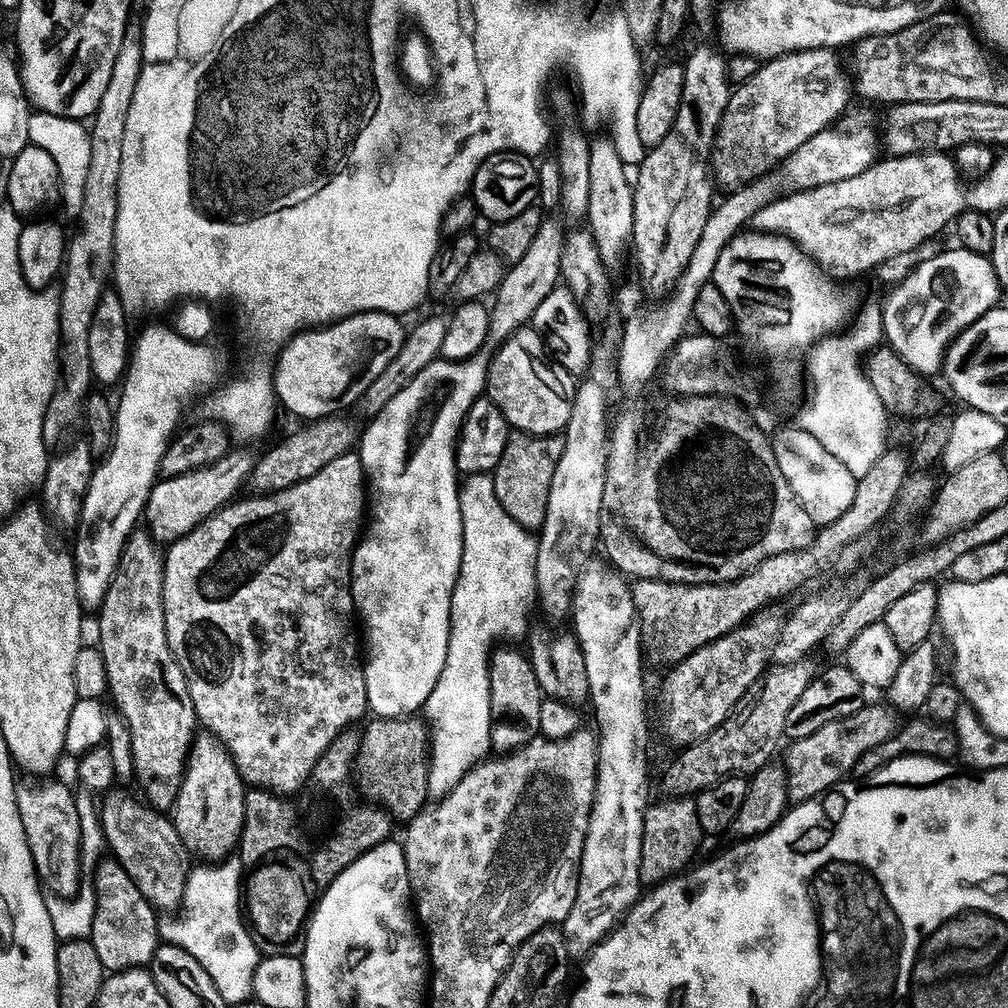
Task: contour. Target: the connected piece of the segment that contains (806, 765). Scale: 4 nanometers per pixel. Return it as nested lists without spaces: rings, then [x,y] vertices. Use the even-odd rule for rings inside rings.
[[[868,702],[854,714],[838,718],[838,722],[829,722],[827,726],[821,726],[806,738],[791,741],[787,745],[788,749],[783,749],[782,776],[786,781],[787,799],[793,805],[815,800],[823,797],[823,792],[834,787],[844,775],[847,777],[858,758],[866,754],[866,750],[874,750],[874,746],[886,742],[886,738],[890,738],[893,732],[897,731],[898,724],[892,721],[893,713],[888,712],[880,705]]]

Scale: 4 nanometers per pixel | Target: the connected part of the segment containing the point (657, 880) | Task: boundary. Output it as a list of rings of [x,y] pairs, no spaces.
[[[674,798],[664,803],[666,804],[653,803],[644,810],[644,833],[638,862],[640,883],[644,886],[662,884],[673,876],[681,875],[693,863],[692,855],[700,848],[702,833],[695,799]]]

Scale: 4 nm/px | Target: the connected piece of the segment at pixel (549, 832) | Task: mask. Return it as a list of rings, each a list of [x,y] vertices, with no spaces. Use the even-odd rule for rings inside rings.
[[[577,730],[573,732],[567,741],[537,738],[535,740],[531,740],[529,744],[525,744],[523,748],[516,749],[516,751],[511,754],[504,754],[499,758],[492,758],[496,760],[485,759],[483,762],[477,764],[475,768],[471,768],[471,770],[469,770],[469,772],[466,773],[465,776],[463,776],[463,778],[459,780],[445,796],[439,797],[438,802],[433,803],[436,805],[434,805],[432,809],[429,807],[427,810],[421,811],[420,815],[407,825],[408,837],[406,837],[405,840],[402,840],[402,847],[404,849],[404,857],[406,858],[408,881],[412,887],[412,898],[413,901],[420,907],[420,912],[424,912],[424,921],[426,921],[426,926],[424,928],[432,928],[432,952],[428,955],[428,959],[430,961],[430,978],[464,978],[464,974],[476,974],[476,980],[472,980],[472,988],[495,990],[496,988],[490,988],[490,986],[486,986],[486,984],[484,984],[484,982],[488,982],[488,980],[490,980],[490,978],[488,978],[488,972],[501,972],[502,974],[508,969],[509,965],[496,964],[496,962],[498,962],[498,952],[500,952],[500,948],[492,948],[492,942],[494,942],[494,940],[490,940],[490,938],[496,938],[496,932],[500,930],[500,928],[496,928],[496,924],[500,924],[500,920],[514,920],[514,914],[520,914],[520,912],[522,912],[522,910],[524,910],[524,908],[532,902],[532,898],[534,898],[534,896],[542,890],[542,886],[550,880],[550,876],[554,876],[554,870],[558,870],[558,868],[562,868],[562,866],[568,866],[568,864],[580,864],[580,855],[582,854],[582,846],[584,845],[584,835],[588,829],[588,815],[592,809],[594,769],[598,764],[597,757],[594,755],[593,733],[591,736],[590,733],[584,731],[585,730]]]

